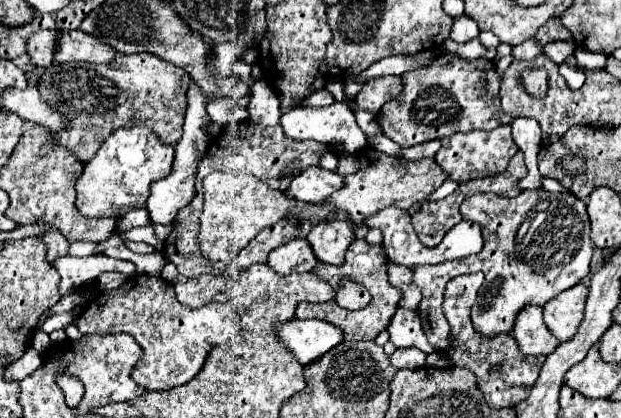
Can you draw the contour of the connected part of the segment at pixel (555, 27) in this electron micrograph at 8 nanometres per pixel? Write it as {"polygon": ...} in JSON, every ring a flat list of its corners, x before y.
{"polygon":[[552,18,544,24,544,28,538,30,536,40,540,44,548,44,548,42,554,42,554,40,568,40,570,42,572,34,568,34,568,28,558,18]]}

